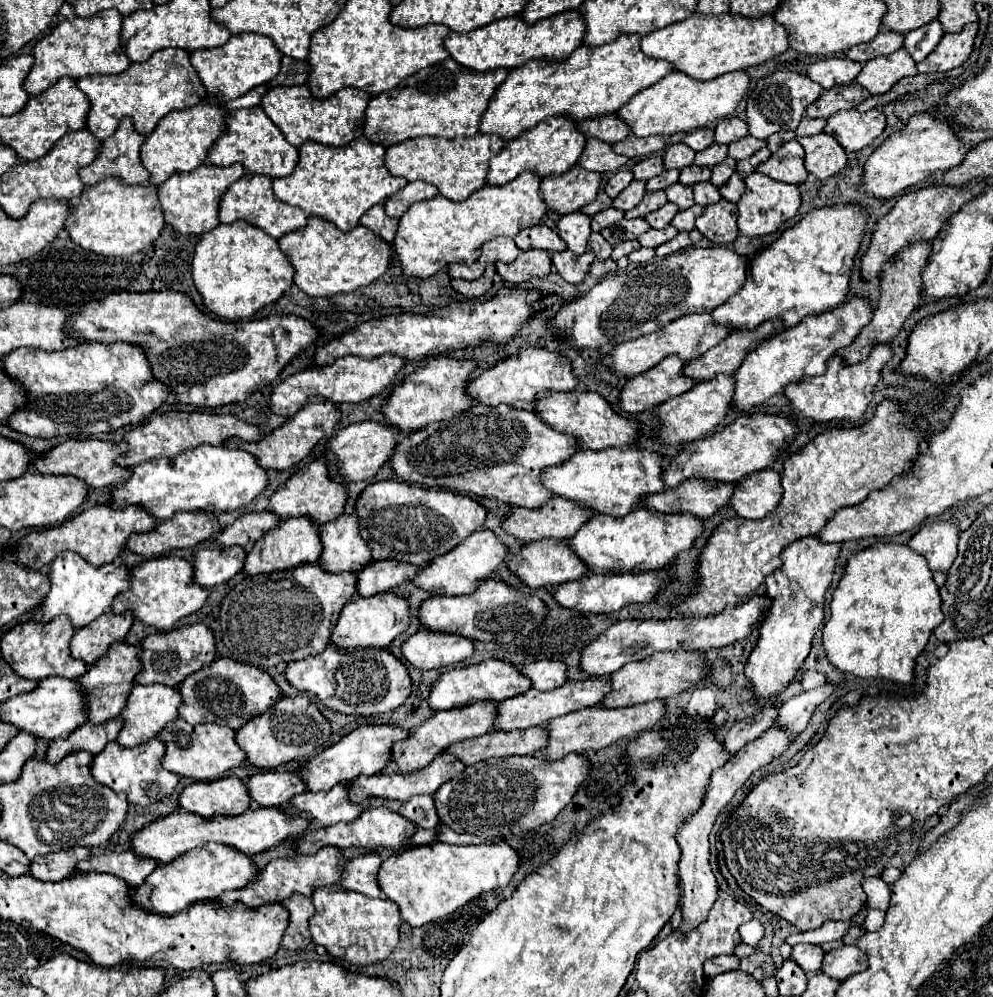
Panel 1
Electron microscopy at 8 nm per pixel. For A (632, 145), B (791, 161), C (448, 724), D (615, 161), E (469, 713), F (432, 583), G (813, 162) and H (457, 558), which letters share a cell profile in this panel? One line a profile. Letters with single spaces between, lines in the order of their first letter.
A
B
C E
D
F H
G

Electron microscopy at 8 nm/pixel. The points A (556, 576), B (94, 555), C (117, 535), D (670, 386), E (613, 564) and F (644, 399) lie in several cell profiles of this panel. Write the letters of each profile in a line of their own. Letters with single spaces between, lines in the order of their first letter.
A
B C
D F
E

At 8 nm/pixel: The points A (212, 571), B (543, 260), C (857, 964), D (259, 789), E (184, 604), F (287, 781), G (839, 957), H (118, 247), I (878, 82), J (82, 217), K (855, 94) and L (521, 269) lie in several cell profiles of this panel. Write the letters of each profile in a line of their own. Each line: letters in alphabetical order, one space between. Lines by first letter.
A
B L
C G
D F
E
H J
I
K

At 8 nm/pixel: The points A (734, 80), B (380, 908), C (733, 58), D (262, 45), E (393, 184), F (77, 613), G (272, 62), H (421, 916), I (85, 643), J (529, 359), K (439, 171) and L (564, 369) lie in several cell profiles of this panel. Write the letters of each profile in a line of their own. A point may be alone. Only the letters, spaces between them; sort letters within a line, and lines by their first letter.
A
B
C
D G
E
F
H
I
J L
K

